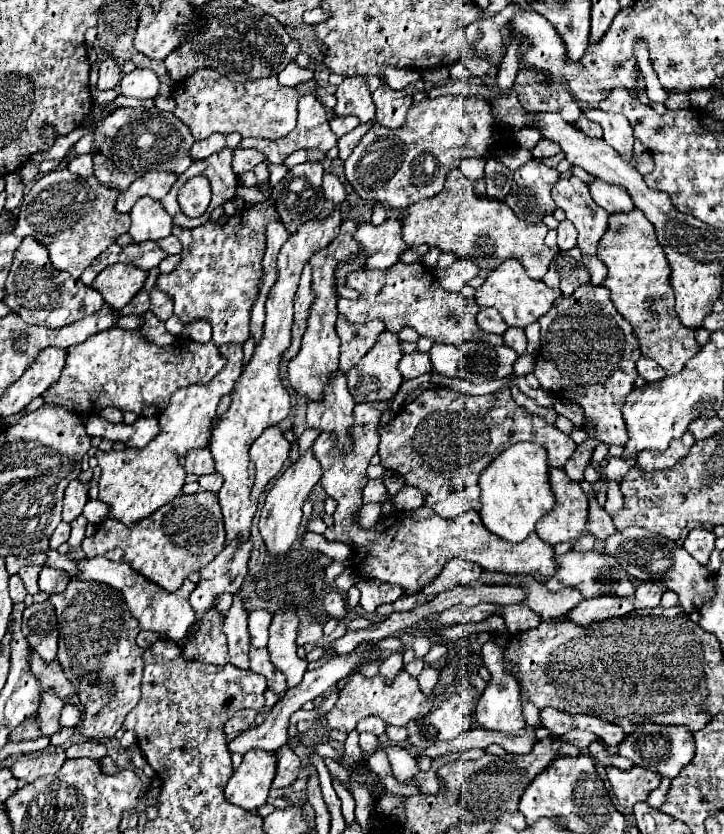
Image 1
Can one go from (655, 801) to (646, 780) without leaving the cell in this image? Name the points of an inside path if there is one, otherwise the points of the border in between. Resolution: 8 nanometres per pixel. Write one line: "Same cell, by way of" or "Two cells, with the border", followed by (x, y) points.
Two cells, with the border (646, 801), (647, 796), (653, 790), (658, 789), (662, 777)

